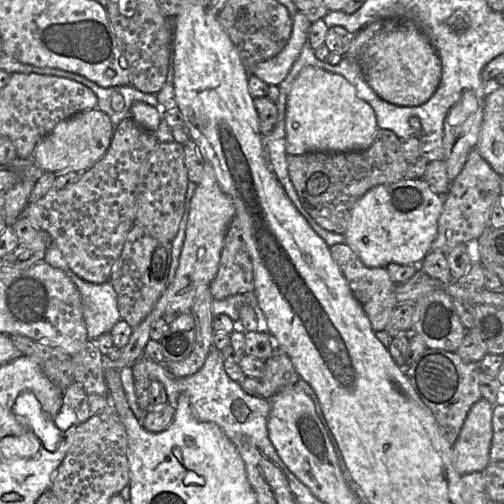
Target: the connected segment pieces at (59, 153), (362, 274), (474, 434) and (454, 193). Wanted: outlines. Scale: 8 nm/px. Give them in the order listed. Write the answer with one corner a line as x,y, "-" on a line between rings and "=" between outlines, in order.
95,107
59,122
37,143
30,158
44,172
53,172
56,175
70,171
84,172
105,154
113,133
110,117
=
336,244
330,247
331,256
339,266
349,287
366,313
374,332
385,331
394,309
399,305
396,288
385,267
370,268
363,264
360,258
347,244
=
481,398
470,409
454,443
454,465
460,475
483,471
490,463
493,406
=
477,149
470,151
467,161
451,182
438,220
438,235
432,251
448,255
457,245
467,244
478,238
490,226
490,215
494,201
501,195
501,176
480,155

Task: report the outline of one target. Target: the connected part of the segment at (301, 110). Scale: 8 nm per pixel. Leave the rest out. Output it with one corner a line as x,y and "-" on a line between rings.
305,67
293,84
286,109
286,152
345,153
366,150
374,141
378,125
373,108
359,98
355,87
343,76

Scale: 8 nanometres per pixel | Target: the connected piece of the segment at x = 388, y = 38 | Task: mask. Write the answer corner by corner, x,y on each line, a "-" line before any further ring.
383,19
368,24
352,36
350,47
343,56
355,59
372,90
393,105
420,106
432,97
441,81
442,65
435,48
418,26
406,19

